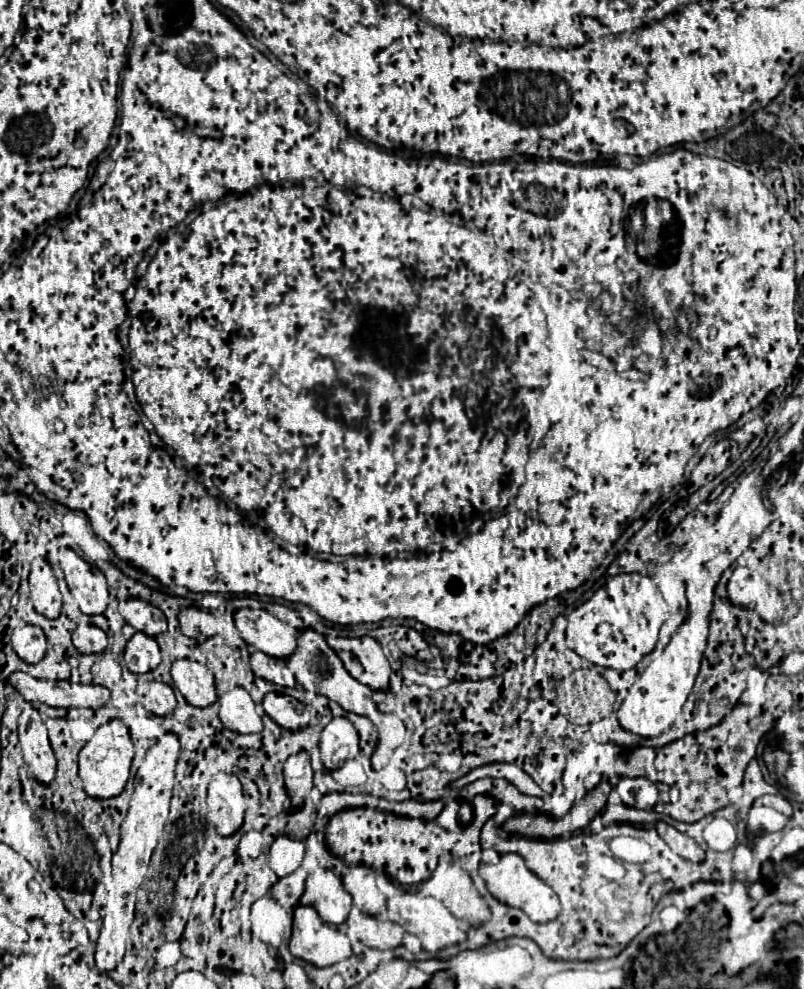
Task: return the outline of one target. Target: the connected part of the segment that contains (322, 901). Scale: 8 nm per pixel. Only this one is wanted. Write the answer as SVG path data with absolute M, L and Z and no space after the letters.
M317 870L305 882L301 904L313 906L325 924L341 924L349 916L351 896L343 884L335 884L333 870Z

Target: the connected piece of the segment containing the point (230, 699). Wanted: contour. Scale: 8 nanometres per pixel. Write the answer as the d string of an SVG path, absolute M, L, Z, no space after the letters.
M231 688L219 698L219 720L225 728L241 734L259 734L263 730L261 716L243 688Z

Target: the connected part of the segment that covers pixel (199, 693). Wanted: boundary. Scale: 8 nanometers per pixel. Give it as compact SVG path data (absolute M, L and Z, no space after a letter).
M173 666L171 668L175 690L185 698L187 704L207 708L215 704L217 690L215 690L215 676L205 666Z

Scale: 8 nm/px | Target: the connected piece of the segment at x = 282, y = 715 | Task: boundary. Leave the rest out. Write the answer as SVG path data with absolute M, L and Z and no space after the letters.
M269 692L263 698L263 710L275 724L279 724L285 730L301 730L311 720L307 708L287 694Z

